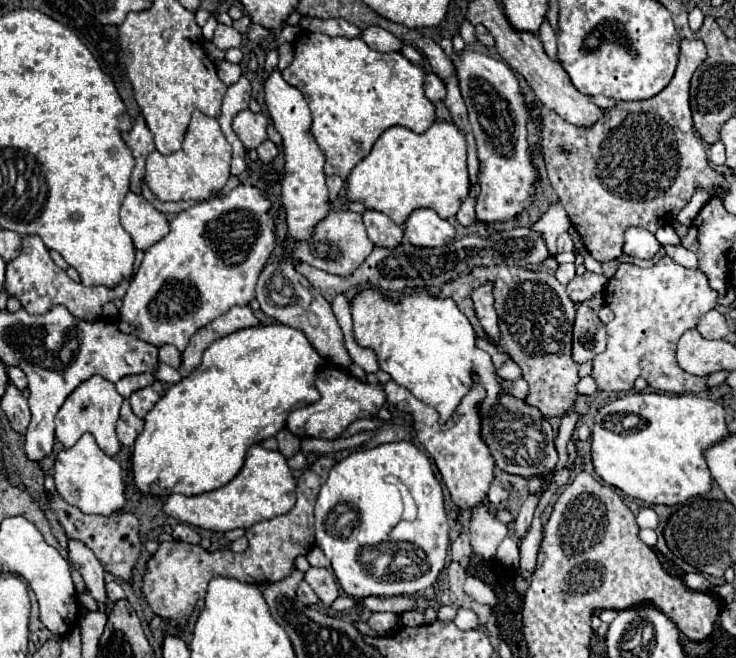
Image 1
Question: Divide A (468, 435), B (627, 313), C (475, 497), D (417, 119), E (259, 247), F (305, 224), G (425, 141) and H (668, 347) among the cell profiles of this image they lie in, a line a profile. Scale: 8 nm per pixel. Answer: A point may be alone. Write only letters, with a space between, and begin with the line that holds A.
A C
B H
D
E
F
G

